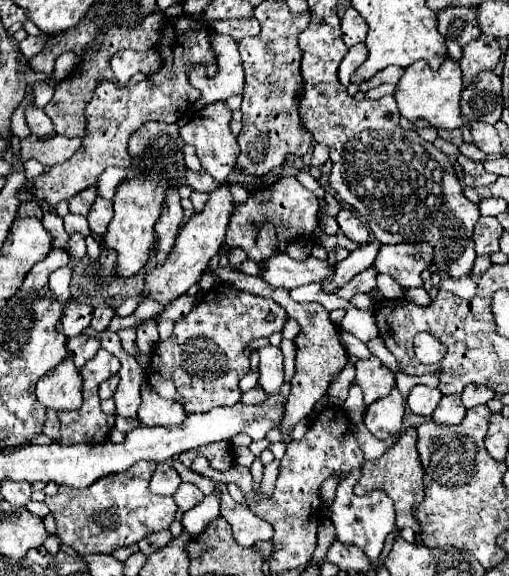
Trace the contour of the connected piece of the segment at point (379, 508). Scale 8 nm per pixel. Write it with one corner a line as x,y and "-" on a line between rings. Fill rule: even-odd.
341,482
339,484
335,502
327,510
327,518
335,526
337,540
347,542
347,544
355,544
367,554
369,560
377,560
381,550
383,550
385,536
395,528
393,502
381,490
375,490
375,492
365,494
365,496
355,496
353,494
353,484
355,482

